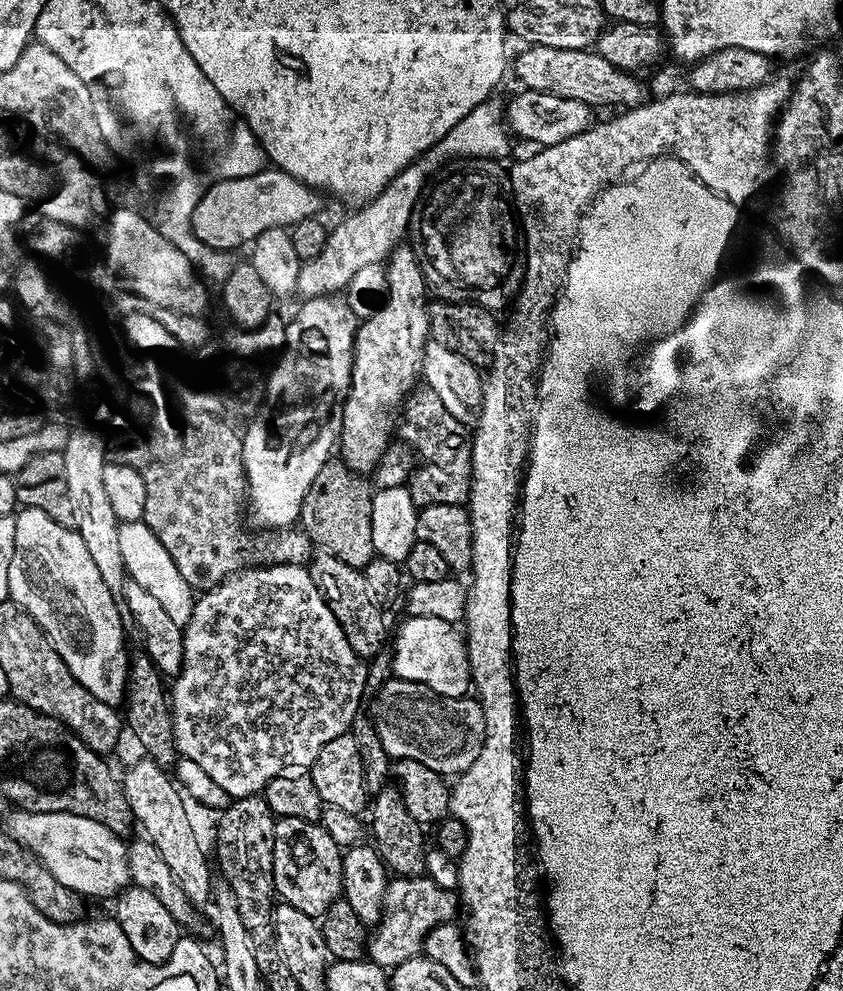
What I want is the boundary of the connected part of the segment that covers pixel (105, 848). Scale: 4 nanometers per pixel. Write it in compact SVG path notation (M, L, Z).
M12 810L6 831L77 896L119 897L132 879L128 869L128 844L102 822L72 813L28 813Z

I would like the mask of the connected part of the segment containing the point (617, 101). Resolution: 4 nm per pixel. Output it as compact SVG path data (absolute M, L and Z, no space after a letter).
M528 46L516 60L516 76L523 87L530 91L542 91L557 95L563 100L577 100L597 106L609 104L615 110L637 108L645 103L644 88L630 72L610 66L594 50L558 50L550 46Z

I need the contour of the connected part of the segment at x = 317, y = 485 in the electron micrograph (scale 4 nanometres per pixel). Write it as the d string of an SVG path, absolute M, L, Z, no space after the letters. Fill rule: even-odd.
M332 456L323 464L306 490L299 525L315 547L334 554L348 566L363 569L375 556L373 550L373 493L347 463Z

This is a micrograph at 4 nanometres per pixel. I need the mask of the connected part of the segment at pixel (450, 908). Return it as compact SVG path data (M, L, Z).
M429 876L393 877L384 891L381 917L366 944L369 961L385 970L409 961L421 953L429 932L440 924L451 923L457 910L460 910L457 893L438 886Z

